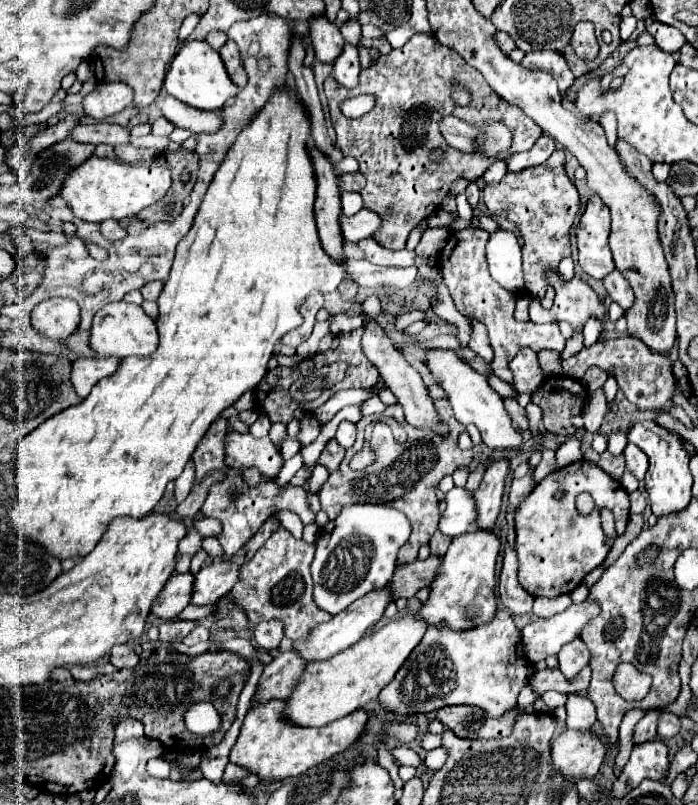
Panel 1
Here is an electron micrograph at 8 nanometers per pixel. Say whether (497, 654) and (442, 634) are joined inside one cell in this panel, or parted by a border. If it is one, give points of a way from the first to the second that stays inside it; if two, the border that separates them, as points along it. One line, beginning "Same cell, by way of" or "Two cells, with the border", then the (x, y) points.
Same cell, by way of (470, 648)

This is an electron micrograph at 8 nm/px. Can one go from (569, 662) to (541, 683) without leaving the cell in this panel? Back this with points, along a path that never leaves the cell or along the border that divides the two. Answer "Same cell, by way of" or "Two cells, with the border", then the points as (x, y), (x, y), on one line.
Two cells, with the border (558, 668), (565, 674), (565, 677), (572, 679), (577, 673), (581, 672), (581, 669), (588, 666)

